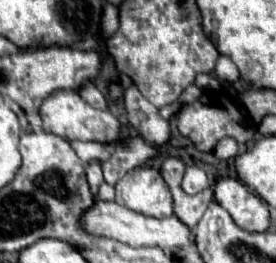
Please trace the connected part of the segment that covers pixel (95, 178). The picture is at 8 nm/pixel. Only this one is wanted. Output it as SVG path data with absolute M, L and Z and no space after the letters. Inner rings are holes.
M92 162L92 164L86 168L86 176L88 176L90 192L92 192L92 196L96 198L96 192L98 192L98 188L100 188L100 184L104 182L104 178L102 178L102 170L100 170L100 164L98 164L98 162Z

